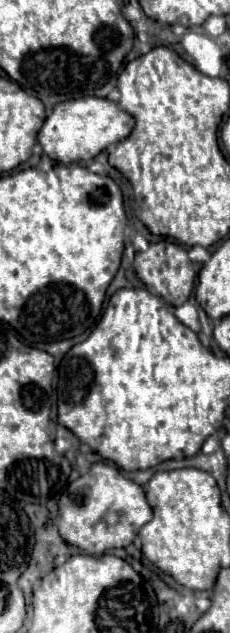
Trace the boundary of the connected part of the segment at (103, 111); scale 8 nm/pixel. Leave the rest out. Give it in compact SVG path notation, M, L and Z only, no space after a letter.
M83 96L83 98L73 98L59 102L53 112L47 116L43 128L39 130L39 144L43 152L61 164L69 162L81 162L81 160L91 160L99 152L103 152L109 144L121 142L131 134L135 126L135 120L131 114L123 112L119 104L107 100L107 98L97 98L97 96Z

